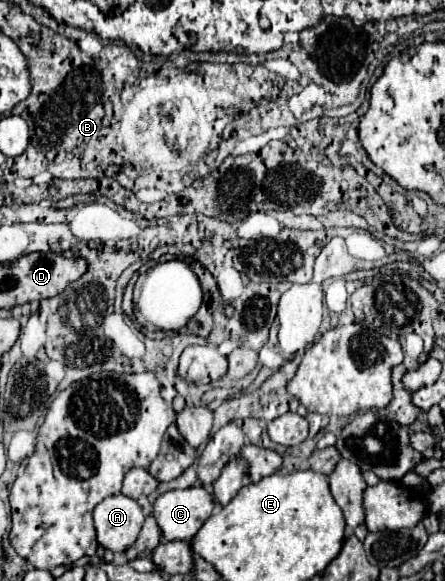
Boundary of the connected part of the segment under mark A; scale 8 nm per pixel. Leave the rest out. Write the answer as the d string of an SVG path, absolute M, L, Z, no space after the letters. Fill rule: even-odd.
M126 495L106 497L94 509L98 543L114 553L124 553L128 547L132 547L132 543L136 543L142 521L144 513L140 505Z

